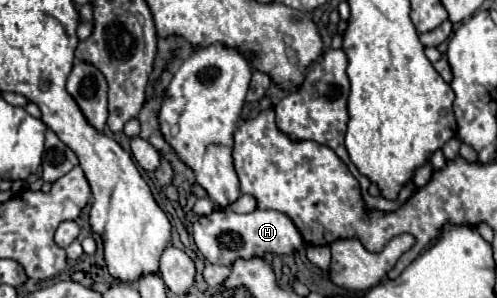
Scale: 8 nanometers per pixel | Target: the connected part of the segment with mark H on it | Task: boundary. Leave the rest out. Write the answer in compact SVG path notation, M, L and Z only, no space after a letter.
M215 209L211 215L203 215L195 221L193 239L197 249L203 253L207 261L215 265L227 265L227 267L231 267L237 259L263 257L265 253L293 255L295 251L305 247L305 241L297 231L295 223L285 213L279 213L273 209L267 209L267 211L255 209L247 215Z

